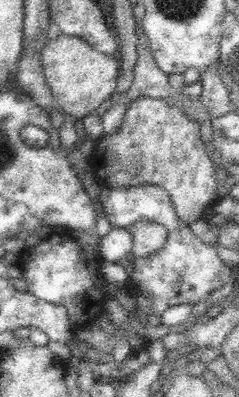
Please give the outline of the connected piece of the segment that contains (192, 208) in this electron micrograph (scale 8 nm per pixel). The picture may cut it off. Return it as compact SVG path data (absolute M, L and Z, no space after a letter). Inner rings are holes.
M146 98L134 99L126 112L124 121L118 130L110 134L103 133L94 142L94 152L88 158L96 180L101 188L132 188L150 184L164 188L170 195L176 215L186 225L207 219L212 214L216 202L220 200L218 192L223 187L216 183L216 166L208 156L207 144L202 142L200 122L185 114L183 106L171 104L169 100Z

